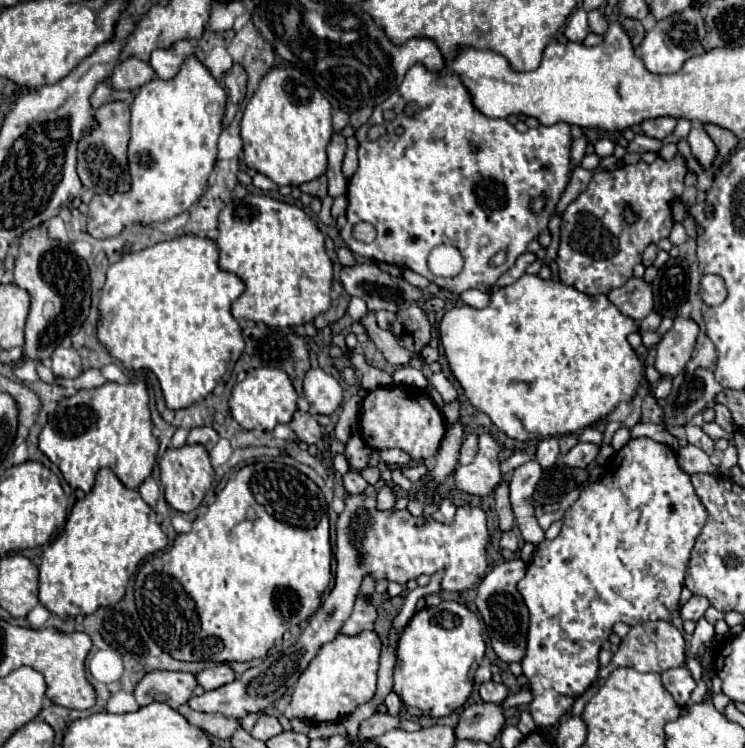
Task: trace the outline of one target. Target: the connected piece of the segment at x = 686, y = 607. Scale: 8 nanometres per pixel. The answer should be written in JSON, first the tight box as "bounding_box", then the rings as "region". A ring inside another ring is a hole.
{"bounding_box":[681,596,711,622],"region":[[[693,596],[687,604],[683,604],[683,608],[681,608],[681,618],[683,618],[683,620],[693,620],[693,622],[697,622],[697,620],[703,618],[703,614],[705,614],[705,610],[707,610],[709,606],[711,606],[711,604],[709,604],[709,600],[707,600],[705,596]]]}

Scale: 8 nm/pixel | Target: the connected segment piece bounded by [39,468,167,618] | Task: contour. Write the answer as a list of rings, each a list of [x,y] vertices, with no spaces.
[[[103,468],[97,474],[93,490],[73,506],[63,534],[43,550],[41,566],[39,566],[39,602],[51,614],[61,618],[89,616],[99,608],[113,606],[125,596],[129,576],[135,574],[141,560],[153,556],[165,546],[167,546],[167,536],[157,524],[155,510],[143,502],[137,490],[125,488],[111,470]]]

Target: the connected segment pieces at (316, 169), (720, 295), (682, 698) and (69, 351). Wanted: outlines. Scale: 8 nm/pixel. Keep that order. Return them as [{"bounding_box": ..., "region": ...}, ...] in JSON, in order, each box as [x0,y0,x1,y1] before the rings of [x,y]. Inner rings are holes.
[{"bounding_box":[241,68,331,186],"region":[[[273,68],[259,82],[257,92],[249,100],[241,118],[241,138],[243,138],[243,160],[249,168],[273,180],[277,186],[301,186],[319,178],[327,170],[327,144],[331,142],[331,104],[315,86],[309,74],[297,68]]]},{"bounding_box":[701,276,727,306],"region":[[[703,276],[701,280],[701,298],[707,306],[719,306],[727,298],[727,288],[719,276]]]},{"bounding_box":[661,668,695,708],"region":[[[671,668],[671,670],[665,670],[661,674],[661,680],[663,680],[663,686],[665,690],[673,696],[673,700],[683,708],[687,706],[689,698],[691,698],[691,692],[695,688],[695,680],[691,678],[689,670],[687,668]]]},{"bounding_box":[51,346,83,380],"region":[[[59,346],[53,352],[51,360],[53,360],[51,368],[53,368],[53,374],[57,378],[69,378],[69,380],[73,380],[73,378],[81,376],[81,372],[83,372],[83,368],[81,368],[81,356],[79,356],[79,352],[75,348],[63,348],[63,346]]]}]

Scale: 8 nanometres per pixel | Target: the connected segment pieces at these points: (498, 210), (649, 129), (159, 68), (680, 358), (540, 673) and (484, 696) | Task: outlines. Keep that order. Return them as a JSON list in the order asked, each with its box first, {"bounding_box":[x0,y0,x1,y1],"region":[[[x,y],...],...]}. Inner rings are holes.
[{"bounding_box":[341,64,571,294],"region":[[[415,64],[405,74],[399,90],[389,96],[383,104],[375,106],[369,122],[355,132],[359,140],[359,168],[349,180],[347,186],[347,224],[341,230],[343,242],[349,246],[353,254],[359,254],[363,258],[375,258],[379,262],[387,260],[389,264],[409,268],[431,282],[439,284],[441,288],[447,288],[455,294],[461,294],[463,290],[477,288],[487,290],[491,288],[497,278],[507,272],[515,260],[527,252],[529,242],[547,226],[551,214],[555,212],[555,206],[563,194],[563,190],[569,184],[571,178],[571,126],[565,122],[557,122],[553,126],[539,126],[531,128],[525,134],[517,132],[507,120],[501,118],[487,118],[479,110],[475,110],[473,100],[461,82],[461,78],[453,72],[447,72],[441,76],[441,72],[427,70],[423,64]],[[407,102],[417,102],[419,112],[415,116],[405,114]],[[387,112],[393,114],[391,120],[387,120]],[[373,124],[383,124],[387,128],[387,134],[379,140],[367,140],[367,130]],[[397,128],[403,132],[397,134]],[[545,194],[547,206],[541,212],[541,216],[535,216],[529,212],[529,200]],[[473,218],[485,218],[489,226],[485,228],[485,242],[477,244],[465,244],[465,248],[459,246],[459,252],[465,260],[463,270],[453,278],[437,278],[431,274],[427,266],[429,252],[439,244],[457,244],[461,238],[463,242],[469,242],[469,226]],[[357,222],[369,222],[377,230],[377,238],[371,244],[355,242],[351,236],[351,230]],[[497,252],[507,252],[507,262],[499,268],[491,268],[489,260]]]},{"bounding_box":[641,116,677,140],"region":[[[665,116],[665,118],[655,118],[655,120],[645,120],[641,124],[641,130],[651,136],[651,138],[657,138],[657,140],[663,140],[665,136],[669,136],[673,130],[675,130],[675,124],[677,120],[671,118],[671,116]]]},{"bounding_box":[149,40,205,80],"region":[[[179,40],[179,42],[175,42],[175,46],[171,46],[167,50],[155,50],[151,54],[149,64],[153,66],[155,74],[161,80],[171,80],[171,78],[175,78],[175,74],[181,68],[181,64],[189,56],[197,56],[199,62],[205,60],[205,54],[199,48],[195,48],[189,40]]]},{"bounding_box":[655,316,699,378],"region":[[[677,316],[673,328],[667,334],[663,334],[661,342],[657,344],[655,368],[669,378],[683,372],[687,360],[693,354],[697,334],[699,334],[699,326],[695,320]]]},{"bounding_box":[517,438,707,724],"region":[[[651,438],[629,440],[615,452],[605,476],[583,488],[579,500],[565,512],[561,534],[535,548],[527,574],[517,584],[529,608],[527,650],[521,666],[531,682],[533,700],[529,712],[535,724],[559,724],[575,698],[593,684],[599,670],[601,644],[617,622],[627,620],[629,626],[637,626],[649,620],[671,618],[671,606],[679,602],[683,588],[689,552],[705,520],[707,512],[691,486],[689,474],[677,466],[674,450]]]},{"bounding_box":[479,682,509,704],"region":[[[485,682],[479,688],[481,692],[481,700],[485,702],[493,702],[493,704],[503,704],[505,698],[509,696],[509,690],[505,684],[497,684],[497,682]]]}]

